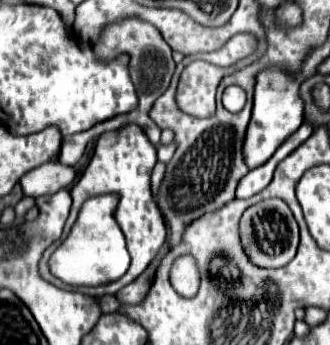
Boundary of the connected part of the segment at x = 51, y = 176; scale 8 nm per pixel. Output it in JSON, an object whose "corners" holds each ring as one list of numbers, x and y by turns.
{"corners":[[49,162,39,168,33,168,29,174,21,178,23,196,39,198,47,194,55,194,57,190,69,186,75,178,75,172,71,166,65,166,61,162]]}

